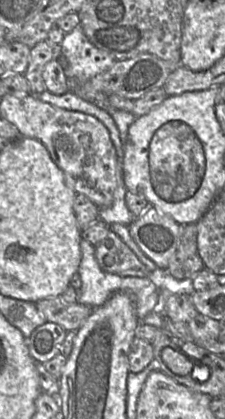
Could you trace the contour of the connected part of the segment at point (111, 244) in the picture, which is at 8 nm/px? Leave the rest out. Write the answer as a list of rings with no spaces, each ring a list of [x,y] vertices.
[[[111,229],[95,246],[95,258],[100,268],[119,276],[149,277],[150,271],[134,252]]]

